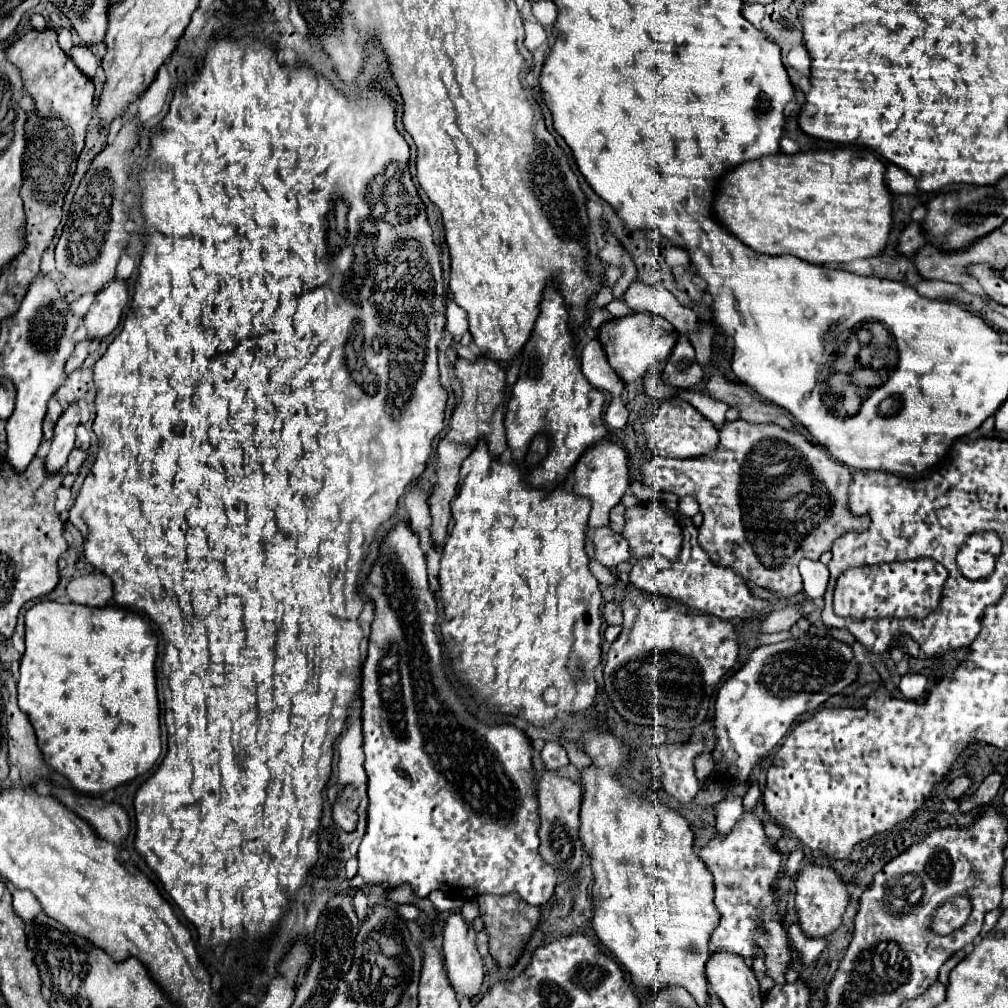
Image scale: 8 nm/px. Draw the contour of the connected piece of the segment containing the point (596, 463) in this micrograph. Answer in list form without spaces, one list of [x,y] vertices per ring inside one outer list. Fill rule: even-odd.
[[[600,442],[584,452],[584,456],[578,460],[574,468],[574,494],[588,498],[592,504],[590,516],[588,516],[588,528],[600,528],[608,526],[608,512],[620,502],[628,488],[628,466],[626,466],[626,452],[614,444],[614,442]]]

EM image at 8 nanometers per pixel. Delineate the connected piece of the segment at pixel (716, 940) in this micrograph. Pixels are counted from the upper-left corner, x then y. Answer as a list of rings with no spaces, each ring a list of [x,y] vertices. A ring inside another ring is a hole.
[[[744,812],[728,834],[712,836],[712,840],[698,850],[698,858],[714,876],[716,908],[722,914],[718,928],[712,932],[710,952],[718,950],[754,958],[754,946],[758,946],[764,952],[765,974],[776,984],[786,983],[785,972],[792,964],[788,934],[784,930],[788,894],[776,896],[782,856],[776,842],[764,834],[762,822],[752,812]],[[760,928],[764,932],[760,932]]]

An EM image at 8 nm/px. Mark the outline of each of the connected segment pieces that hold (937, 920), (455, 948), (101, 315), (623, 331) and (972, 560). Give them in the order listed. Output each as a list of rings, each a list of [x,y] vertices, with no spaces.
[[[964,896],[952,898],[950,902],[946,902],[944,906],[940,906],[936,910],[936,916],[932,922],[932,932],[946,936],[946,934],[958,930],[968,920],[970,910],[972,910],[972,904],[968,898],[964,898]]]
[[[450,914],[444,926],[444,968],[456,994],[478,996],[484,982],[484,964],[474,944],[476,932],[460,914]]]
[[[112,280],[92,302],[88,316],[84,318],[84,326],[88,330],[86,338],[90,340],[102,340],[106,338],[120,322],[122,308],[128,302],[128,288],[126,282]]]
[[[638,312],[626,318],[612,318],[600,328],[600,334],[598,334],[598,340],[606,350],[610,366],[616,370],[616,374],[624,384],[642,378],[652,364],[662,362],[672,352],[676,338],[678,338],[678,332],[674,330],[674,326],[668,320],[656,318],[650,312]]]
[[[978,532],[964,543],[956,554],[956,563],[968,580],[978,580],[994,570],[1000,554],[1000,538],[996,532]]]

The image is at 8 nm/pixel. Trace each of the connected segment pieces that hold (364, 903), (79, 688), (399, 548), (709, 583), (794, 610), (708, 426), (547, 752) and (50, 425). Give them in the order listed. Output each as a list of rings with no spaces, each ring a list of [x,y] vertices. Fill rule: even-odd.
[[[358,890],[358,892],[354,894],[354,898],[352,898],[352,906],[354,906],[354,910],[356,910],[358,920],[364,922],[364,920],[366,920],[366,914],[368,914],[368,900],[366,900],[364,890]]]
[[[38,602],[26,612],[26,652],[20,662],[18,706],[28,716],[48,766],[68,778],[74,788],[104,794],[156,764],[162,750],[154,676],[156,644],[158,638],[150,624],[136,612],[118,606],[90,608]]]
[[[396,522],[392,530],[382,538],[380,542],[380,554],[374,560],[370,574],[364,582],[364,592],[372,598],[374,602],[374,612],[376,618],[372,622],[372,632],[370,632],[370,642],[368,642],[368,656],[362,666],[362,728],[364,728],[364,754],[366,754],[366,774],[368,774],[368,832],[364,840],[360,842],[358,848],[358,874],[364,878],[366,884],[384,884],[388,888],[396,888],[400,884],[410,884],[416,890],[416,896],[424,898],[432,890],[442,890],[452,898],[468,900],[480,894],[510,894],[516,892],[524,902],[532,906],[542,906],[550,900],[554,894],[556,886],[556,870],[542,862],[538,854],[538,828],[540,828],[540,818],[538,818],[538,798],[536,798],[536,788],[538,788],[538,778],[532,768],[532,748],[528,738],[516,728],[516,726],[484,726],[480,724],[474,716],[470,716],[452,690],[450,682],[446,682],[444,666],[442,666],[442,650],[434,632],[434,622],[438,618],[436,614],[436,602],[434,596],[428,588],[428,578],[426,578],[426,556],[420,548],[420,536],[406,524],[406,522]],[[398,768],[406,772],[406,776],[398,774]]]
[[[674,494],[664,496],[664,508],[672,510],[674,514],[680,516],[680,524],[684,530],[684,542],[682,542],[682,552],[676,562],[668,562],[666,558],[652,556],[652,558],[642,558],[632,566],[630,572],[630,582],[646,592],[658,594],[662,598],[674,600],[674,602],[684,602],[684,606],[692,606],[692,610],[700,610],[717,616],[723,620],[746,619],[758,616],[768,602],[754,598],[740,574],[736,574],[732,568],[722,568],[716,566],[708,554],[702,550],[698,544],[698,530],[694,528],[690,518],[684,518],[678,512],[678,498]]]
[[[788,606],[782,610],[774,610],[772,614],[768,614],[762,622],[762,632],[784,632],[790,630],[794,626],[794,622],[802,618],[800,614],[800,606]]]
[[[680,398],[660,404],[656,414],[644,422],[644,438],[648,448],[662,458],[684,460],[684,458],[710,456],[712,450],[718,448],[718,430],[712,426],[712,422],[708,422],[708,418],[698,414],[694,406],[690,406]]]
[[[546,742],[546,746],[542,748],[542,760],[548,770],[556,770],[556,768],[562,768],[568,764],[566,750],[558,742]]]
[[[52,398],[48,402],[48,410],[46,410],[46,418],[44,418],[44,440],[50,440],[54,434],[54,424],[62,414],[62,406],[58,404],[56,398]]]

